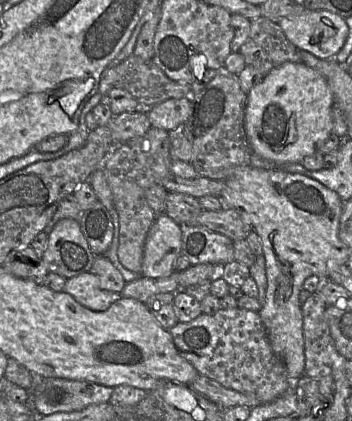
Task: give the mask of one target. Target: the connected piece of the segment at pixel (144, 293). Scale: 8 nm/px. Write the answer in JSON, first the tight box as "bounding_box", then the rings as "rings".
{"bounding_box":[121,271,179,303],"rings":[[[174,271],[172,274],[162,278],[149,278],[139,276],[137,279],[125,284],[121,295],[123,298],[132,298],[142,303],[161,293],[175,293],[179,290],[179,273]]]}

